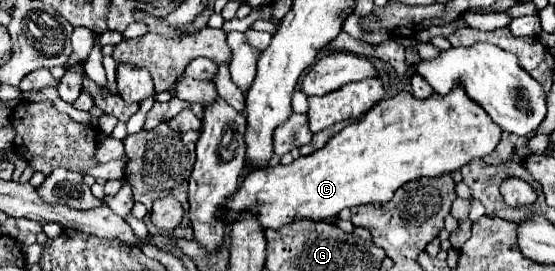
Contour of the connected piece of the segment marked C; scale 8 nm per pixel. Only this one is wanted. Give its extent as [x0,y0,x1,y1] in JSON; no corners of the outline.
[226,85,502,229]

